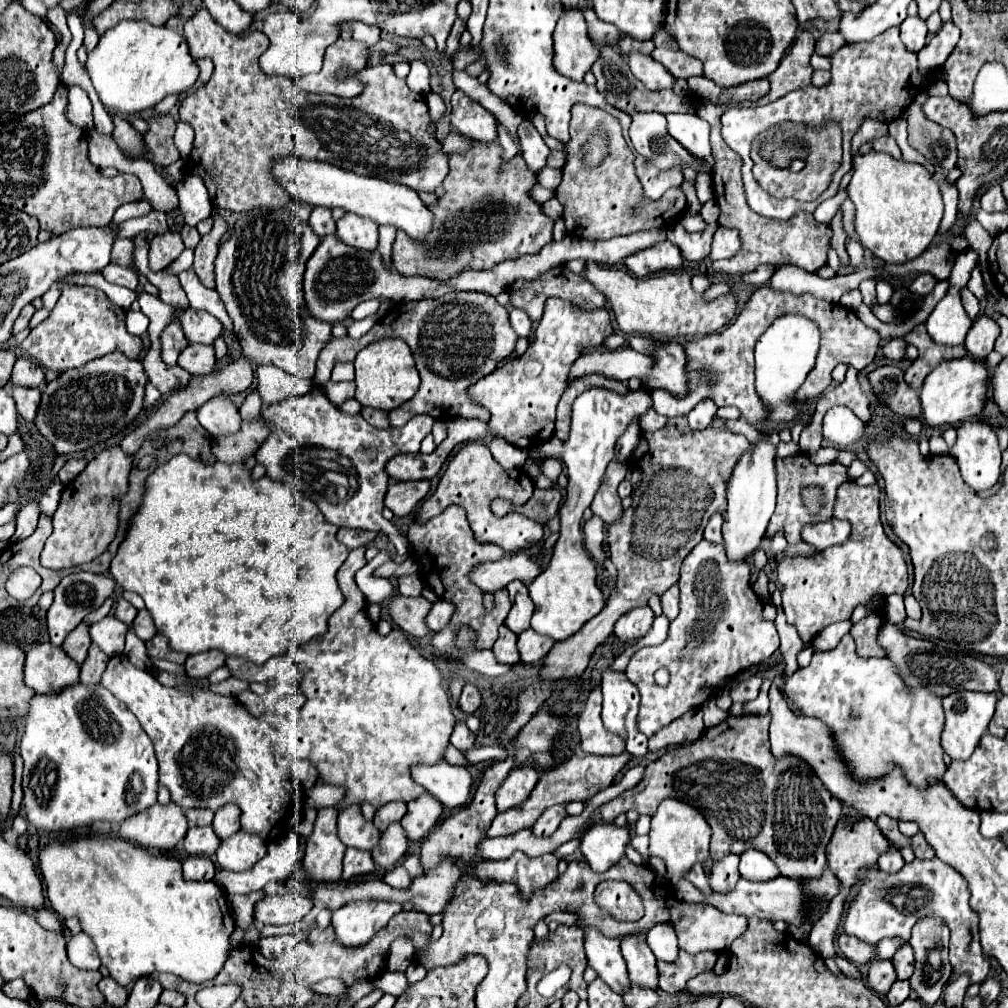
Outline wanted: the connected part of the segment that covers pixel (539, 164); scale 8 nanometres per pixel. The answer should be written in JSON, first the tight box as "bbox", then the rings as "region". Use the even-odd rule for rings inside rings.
{"bbox":[518,121,550,173],"region":[[[530,121],[520,123],[518,139],[520,139],[522,157],[524,157],[526,165],[530,167],[530,171],[538,173],[542,167],[546,167],[546,159],[550,155],[550,149],[548,149],[548,145],[544,143],[544,139],[540,137],[540,133],[536,131],[536,127]]]}

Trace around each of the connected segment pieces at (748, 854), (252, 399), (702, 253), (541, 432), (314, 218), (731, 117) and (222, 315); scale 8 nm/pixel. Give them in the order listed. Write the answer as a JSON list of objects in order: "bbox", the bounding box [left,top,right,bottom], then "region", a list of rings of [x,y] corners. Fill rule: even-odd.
[{"bbox":[740,849,780,881],"region":[[[748,849],[740,855],[740,875],[748,881],[770,881],[778,877],[780,871],[766,853]]]},{"bbox":[240,389,263,420],"region":[[[256,389],[247,392],[245,401],[240,407],[240,415],[243,420],[252,420],[257,417],[263,406],[262,399]]]},{"bbox":[668,223,714,263],"region":[[[676,223],[674,227],[668,229],[668,241],[678,245],[684,259],[690,263],[700,263],[708,257],[712,235],[714,235],[714,227],[708,227],[702,233],[688,233],[680,223]]]},{"bbox":[468,299,612,449],"region":[[[548,299],[526,355],[510,357],[506,363],[498,365],[498,369],[494,369],[490,375],[470,385],[468,395],[476,397],[478,403],[492,413],[490,427],[494,435],[520,449],[536,449],[554,435],[556,405],[568,385],[568,373],[574,361],[582,355],[584,349],[602,345],[610,333],[612,323],[606,309],[582,311],[568,301]]]},{"bbox":[308,207,336,237],"region":[[[314,207],[314,211],[310,213],[310,219],[308,219],[308,225],[320,237],[332,235],[336,231],[336,223],[334,223],[334,219],[330,215],[330,209],[326,209],[326,207]]]},{"bbox":[722,17,928,219],"region":[[[906,17],[900,25],[900,31],[898,31],[898,27],[890,27],[888,31],[884,31],[882,35],[878,35],[870,41],[844,45],[842,49],[838,49],[832,55],[832,79],[826,85],[802,87],[802,89],[792,91],[792,93],[784,95],[782,99],[762,105],[762,107],[727,109],[722,115],[722,137],[729,147],[732,147],[734,151],[740,151],[740,155],[742,155],[742,161],[744,161],[742,177],[744,177],[744,187],[746,187],[746,195],[748,195],[748,205],[756,213],[762,213],[764,217],[790,219],[798,211],[814,213],[822,201],[834,197],[842,175],[850,171],[850,161],[852,161],[850,141],[852,141],[852,135],[860,129],[860,125],[866,119],[878,119],[880,113],[882,113],[882,121],[888,123],[884,113],[894,111],[894,117],[900,115],[900,111],[904,107],[908,107],[910,101],[914,99],[914,95],[918,91],[918,79],[920,79],[920,89],[926,83],[926,79],[920,75],[920,69],[918,69],[918,55],[912,53],[912,51],[920,51],[924,47],[926,35],[928,35],[926,23],[920,17]],[[900,37],[902,37],[902,41],[900,41]],[[902,43],[906,45],[908,51],[904,49]],[[910,83],[912,83],[912,89],[910,89]],[[784,121],[838,123],[842,127],[842,165],[834,171],[830,187],[812,203],[800,203],[794,199],[774,199],[758,185],[758,181],[752,175],[752,165],[754,165],[750,159],[752,141],[760,133],[768,131],[770,127],[778,127]]]},{"bbox":[178,269,232,333],"region":[[[192,269],[182,271],[182,273],[178,275],[178,279],[180,279],[180,283],[182,283],[184,293],[188,295],[190,307],[192,307],[192,309],[200,307],[200,309],[212,313],[216,319],[222,321],[224,333],[232,333],[232,319],[228,317],[228,313],[226,313],[226,309],[224,309],[224,305],[222,305],[222,301],[220,301],[220,297],[218,297],[216,291],[210,289],[210,287],[206,287]]]}]

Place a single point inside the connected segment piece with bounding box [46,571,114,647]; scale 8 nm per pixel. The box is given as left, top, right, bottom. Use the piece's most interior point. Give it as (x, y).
(78, 594)

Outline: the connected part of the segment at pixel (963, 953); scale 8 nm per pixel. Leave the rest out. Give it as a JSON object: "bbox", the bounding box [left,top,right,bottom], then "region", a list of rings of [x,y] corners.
{"bbox":[844,857,990,983],"region":[[[938,857],[922,861],[922,859],[914,859],[912,863],[906,863],[896,875],[882,875],[878,869],[872,869],[864,881],[862,887],[854,899],[854,903],[850,905],[846,919],[844,919],[844,931],[850,937],[862,939],[864,943],[878,943],[884,937],[900,937],[902,941],[910,939],[910,931],[914,927],[914,923],[918,923],[918,919],[922,915],[938,915],[940,919],[946,921],[946,925],[950,927],[950,963],[952,963],[952,977],[950,981],[958,979],[960,975],[970,975],[972,983],[982,983],[988,977],[990,971],[990,957],[984,955],[982,945],[980,945],[980,935],[978,935],[978,913],[970,907],[970,893],[966,887],[964,877],[952,869],[950,865],[942,863]]]}

